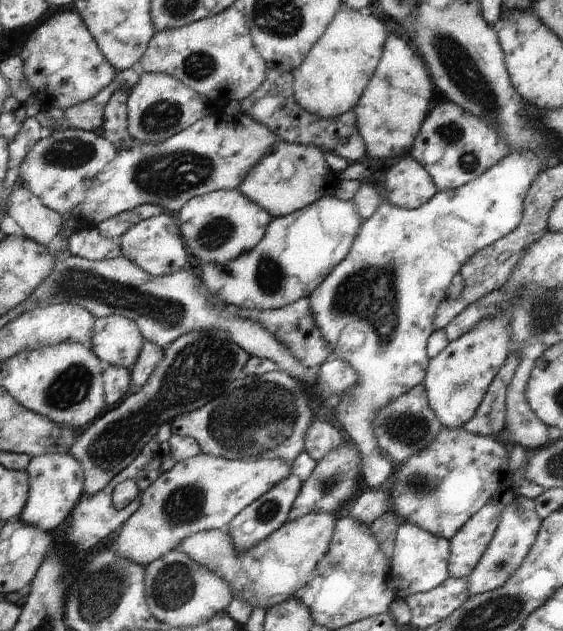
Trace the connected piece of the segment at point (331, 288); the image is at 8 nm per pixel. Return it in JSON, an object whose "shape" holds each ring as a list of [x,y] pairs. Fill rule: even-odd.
{"shape":[[[532,152],[524,153],[510,153],[503,160],[500,160],[495,166],[492,166],[487,172],[484,172],[481,176],[478,176],[478,179],[468,182],[468,184],[463,185],[462,187],[439,191],[431,200],[428,200],[426,204],[422,204],[422,207],[418,209],[406,209],[403,207],[398,207],[392,205],[388,202],[383,202],[381,206],[376,210],[376,213],[373,216],[370,216],[370,219],[364,220],[358,235],[353,240],[353,247],[350,248],[350,252],[341,264],[338,264],[337,268],[332,270],[332,273],[316,288],[310,295],[310,307],[311,312],[313,313],[313,318],[315,321],[315,326],[321,330],[322,337],[325,338],[326,343],[331,345],[333,349],[332,357],[335,359],[340,358],[346,363],[351,365],[351,368],[354,368],[354,371],[357,373],[358,381],[354,384],[355,388],[352,393],[347,393],[336,406],[336,412],[338,420],[342,423],[342,426],[346,429],[348,433],[348,438],[354,440],[356,443],[356,450],[359,451],[361,456],[361,473],[364,482],[372,488],[382,488],[387,486],[391,480],[394,472],[396,472],[395,464],[392,464],[390,460],[383,459],[381,451],[377,446],[376,438],[373,434],[373,419],[374,414],[380,409],[383,408],[386,404],[389,404],[391,401],[394,401],[396,398],[403,396],[406,392],[410,392],[412,388],[415,388],[417,385],[423,384],[427,367],[429,364],[429,358],[427,356],[427,341],[432,333],[435,332],[433,328],[433,319],[440,302],[446,298],[446,290],[449,288],[452,278],[459,274],[459,271],[462,269],[462,266],[472,257],[476,252],[483,250],[501,240],[504,236],[511,234],[518,226],[522,223],[523,213],[524,213],[524,202],[526,199],[526,194],[530,189],[531,183],[535,180],[535,177],[538,174],[547,168],[546,161],[543,160],[543,157],[536,157]],[[346,326],[358,326],[360,332],[364,334],[364,342],[354,348],[354,350],[342,350],[338,348],[338,342],[340,342],[340,336],[344,332]]]}

